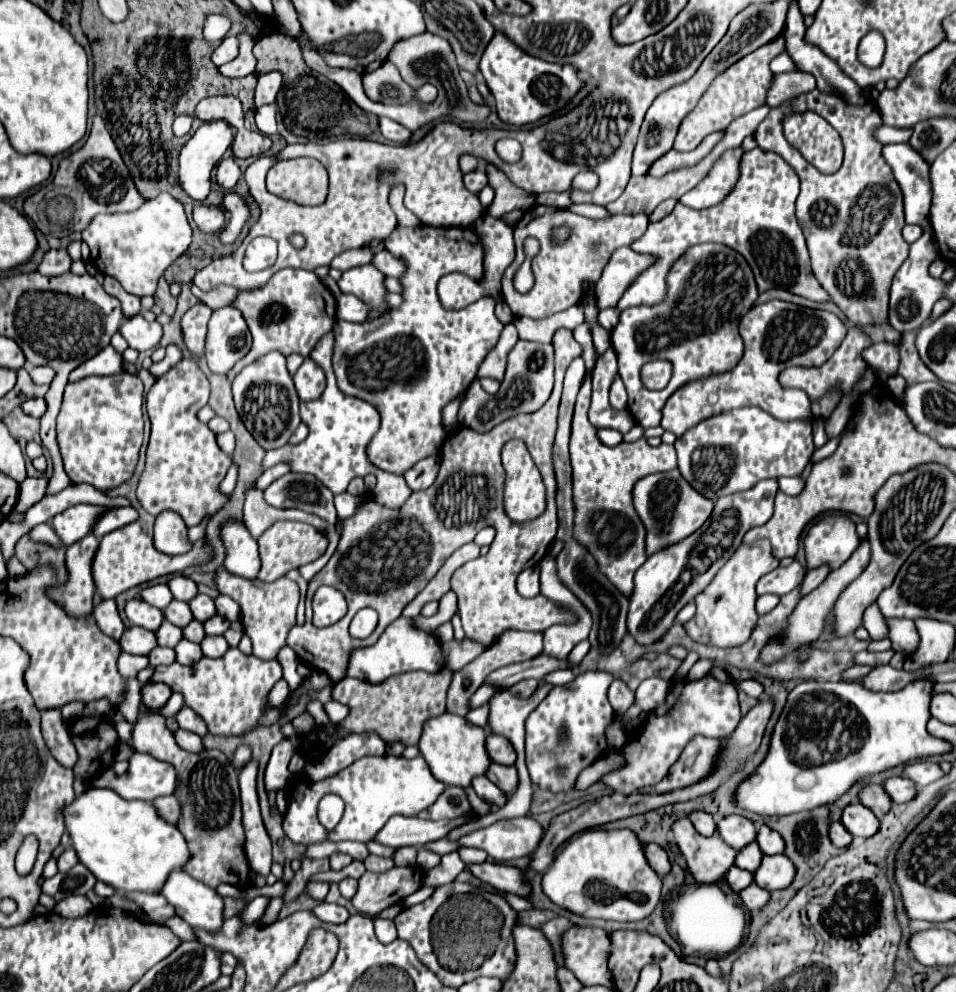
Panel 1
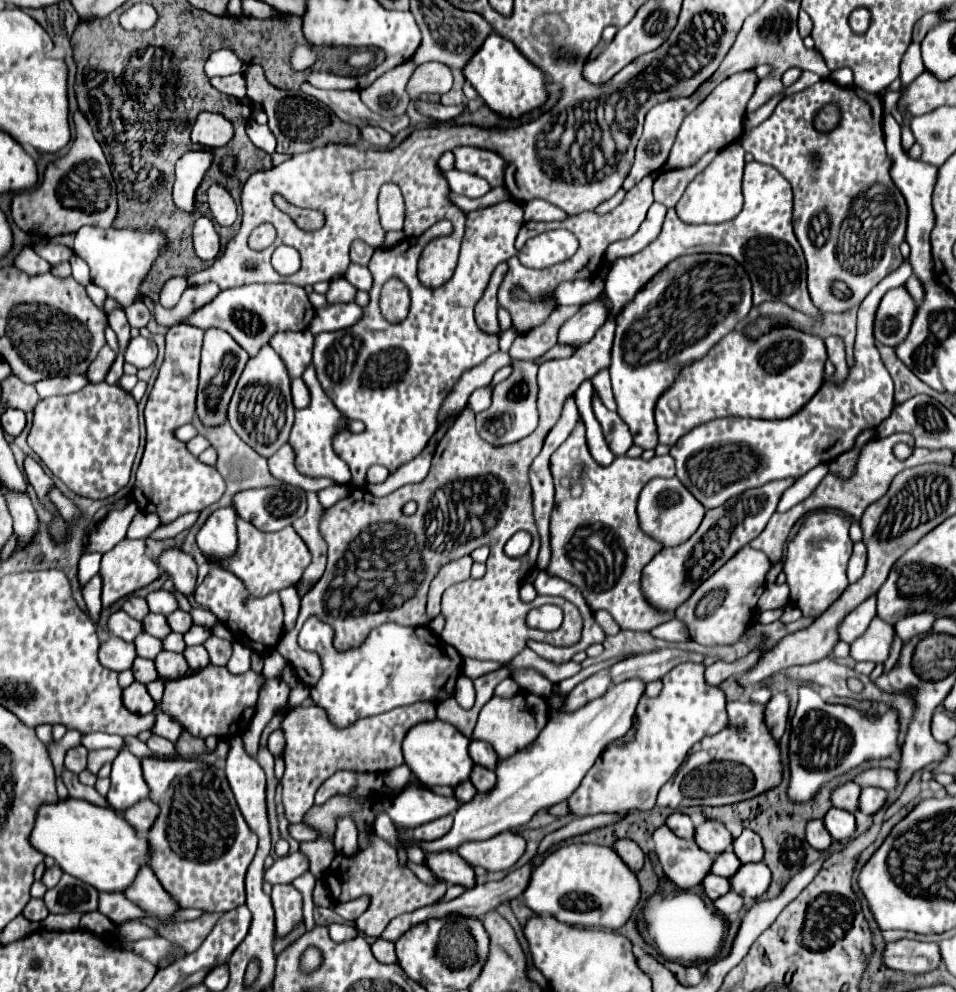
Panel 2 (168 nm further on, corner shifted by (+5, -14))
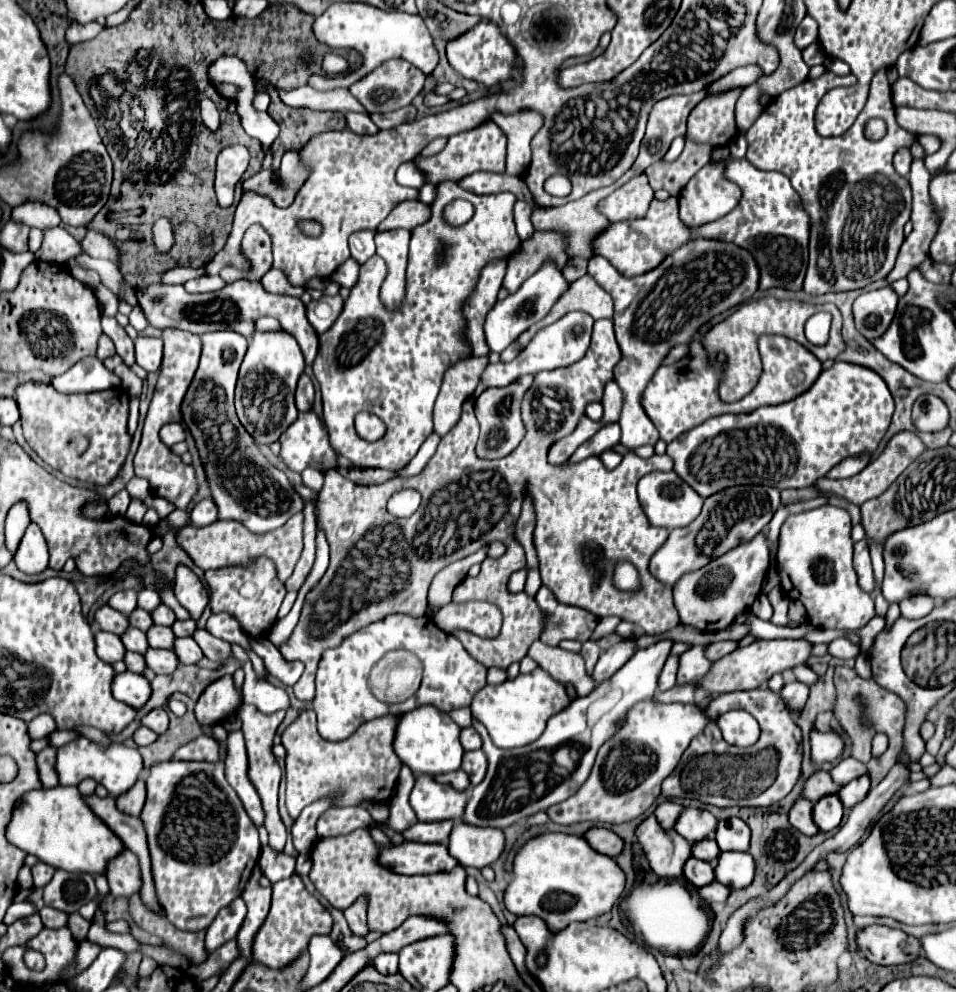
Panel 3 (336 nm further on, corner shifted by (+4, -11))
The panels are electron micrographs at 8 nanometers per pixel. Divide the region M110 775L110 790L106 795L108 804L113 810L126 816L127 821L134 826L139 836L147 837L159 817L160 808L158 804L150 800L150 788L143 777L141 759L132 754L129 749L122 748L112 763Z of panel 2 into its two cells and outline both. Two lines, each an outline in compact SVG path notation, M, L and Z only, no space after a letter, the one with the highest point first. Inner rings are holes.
M129 749L118 751L110 775L111 784L106 799L116 812L123 813L134 804L150 799L150 788L143 777L141 759Z
M144 799L140 803L134 804L134 807L128 808L122 814L126 816L127 821L141 837L147 837L154 827L156 820L159 817L160 808L158 804L150 799Z

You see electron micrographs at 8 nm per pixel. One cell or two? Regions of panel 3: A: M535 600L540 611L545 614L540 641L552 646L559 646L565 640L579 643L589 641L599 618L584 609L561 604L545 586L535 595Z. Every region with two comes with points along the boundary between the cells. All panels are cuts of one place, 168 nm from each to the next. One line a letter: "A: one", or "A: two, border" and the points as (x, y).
A: one

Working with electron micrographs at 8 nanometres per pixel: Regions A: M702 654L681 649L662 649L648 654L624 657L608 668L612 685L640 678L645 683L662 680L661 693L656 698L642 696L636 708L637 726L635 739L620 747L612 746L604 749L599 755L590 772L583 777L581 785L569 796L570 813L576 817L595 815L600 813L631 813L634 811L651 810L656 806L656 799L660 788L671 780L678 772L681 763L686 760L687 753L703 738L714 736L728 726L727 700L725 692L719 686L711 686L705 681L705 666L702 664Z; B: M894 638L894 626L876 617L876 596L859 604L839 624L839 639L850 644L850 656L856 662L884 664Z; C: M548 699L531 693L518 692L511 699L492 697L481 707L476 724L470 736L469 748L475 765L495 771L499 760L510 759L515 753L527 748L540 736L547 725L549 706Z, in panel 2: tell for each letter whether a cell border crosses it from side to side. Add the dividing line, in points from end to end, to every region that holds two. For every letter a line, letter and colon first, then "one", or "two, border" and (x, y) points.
A: two, border (701, 663), (693, 661), (678, 663), (662, 679)
B: two, border (876, 617), (864, 631), (850, 645)
C: two, border (472, 740), (486, 741), (499, 759)

